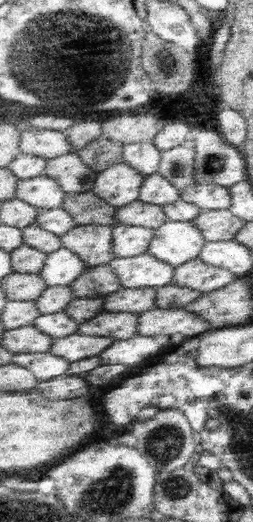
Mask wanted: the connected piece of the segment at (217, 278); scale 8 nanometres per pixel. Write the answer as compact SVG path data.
M197 258L176 268L172 284L188 286L205 294L232 283L235 278L231 271L210 265Z

